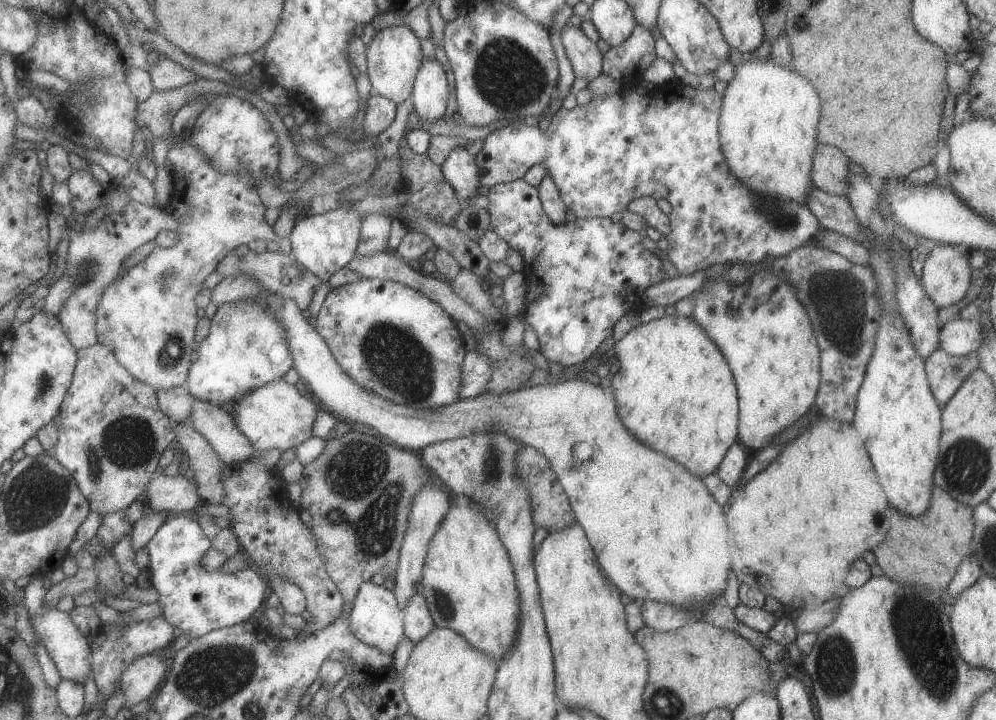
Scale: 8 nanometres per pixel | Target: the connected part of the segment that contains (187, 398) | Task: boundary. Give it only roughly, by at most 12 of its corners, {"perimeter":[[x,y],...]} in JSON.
{"perimeter":[[185,386],[154,391],[172,424],[189,418],[194,398]]}

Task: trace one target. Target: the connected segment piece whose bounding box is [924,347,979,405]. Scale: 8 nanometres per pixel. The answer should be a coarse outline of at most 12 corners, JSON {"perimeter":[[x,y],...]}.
{"perimeter":[[939,347],[924,359],[929,389],[946,404],[979,369],[977,354],[949,356]]}

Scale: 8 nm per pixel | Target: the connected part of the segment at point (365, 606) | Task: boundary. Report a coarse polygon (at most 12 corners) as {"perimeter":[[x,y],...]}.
{"perimeter":[[363,582],[351,634],[392,656],[404,638],[393,592]]}

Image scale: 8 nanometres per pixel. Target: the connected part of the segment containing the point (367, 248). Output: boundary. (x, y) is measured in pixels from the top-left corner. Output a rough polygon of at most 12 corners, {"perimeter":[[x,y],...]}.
{"perimeter":[[361,213],[361,258],[386,251],[387,215]]}

